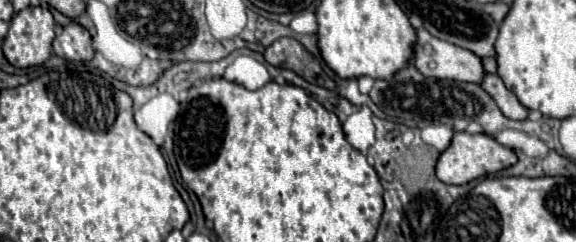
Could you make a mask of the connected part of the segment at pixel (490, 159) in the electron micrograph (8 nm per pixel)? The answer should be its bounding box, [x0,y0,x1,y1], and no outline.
[436,132,518,184]

